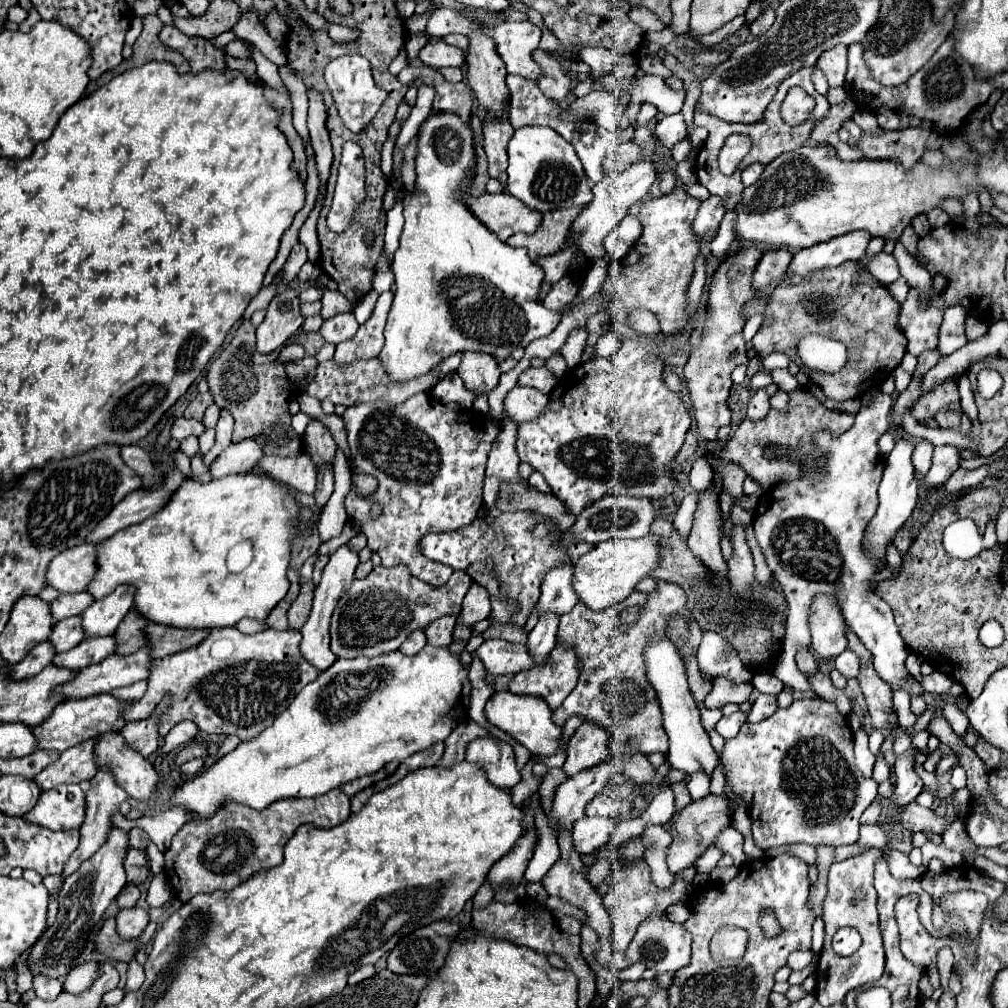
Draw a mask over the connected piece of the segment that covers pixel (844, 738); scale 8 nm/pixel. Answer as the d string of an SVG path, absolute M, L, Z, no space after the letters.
M819 697L793 701L787 709L777 709L771 719L743 725L737 739L725 741L723 765L727 769L727 785L745 799L751 813L753 841L767 851L777 845L809 843L809 845L849 845L859 839L859 817L877 797L877 783L861 775L853 759L853 731L847 717Z

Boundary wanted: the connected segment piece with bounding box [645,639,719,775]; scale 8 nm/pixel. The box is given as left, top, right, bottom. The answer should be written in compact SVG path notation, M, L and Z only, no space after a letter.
M653 639L649 641L645 649L645 661L647 661L647 675L651 685L657 691L661 711L663 711L663 727L669 735L669 753L667 759L673 769L683 771L685 775L703 771L711 775L719 767L719 757L715 749L709 743L709 733L701 725L699 709L693 701L693 695L687 685L687 675L685 675L685 665L679 659L677 649L673 647L671 641L667 639Z

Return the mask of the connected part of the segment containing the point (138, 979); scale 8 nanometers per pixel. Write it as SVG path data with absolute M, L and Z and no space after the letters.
M133 959L133 961L129 963L129 973L127 973L127 987L125 987L125 991L137 991L143 981L145 981L143 967L137 965L135 959Z

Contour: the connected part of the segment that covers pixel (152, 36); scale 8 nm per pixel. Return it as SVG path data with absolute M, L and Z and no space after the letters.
M145 15L145 29L139 35L139 39L133 45L133 57L123 61L119 67L113 69L113 73L121 73L127 71L131 67L139 67L141 63L149 63L149 61L167 61L167 63L175 63L177 73L187 73L189 71L189 63L185 63L183 55L179 55L177 51L173 53L171 49L167 51L167 47L161 45L159 41L159 31L161 31L161 21L157 15Z

